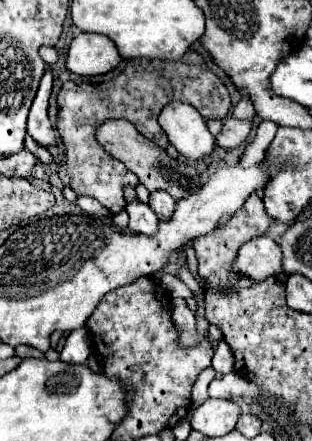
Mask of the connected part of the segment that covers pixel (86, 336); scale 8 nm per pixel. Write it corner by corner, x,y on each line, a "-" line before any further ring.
78,328
68,334
60,360
68,364
84,364
90,356
90,348
92,348
92,336
88,328

